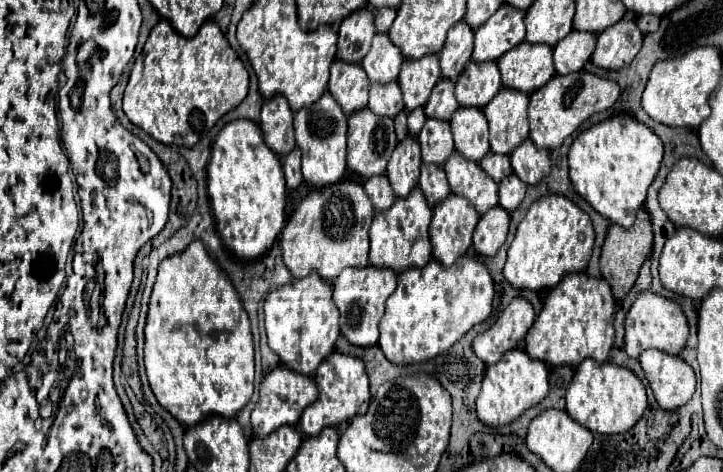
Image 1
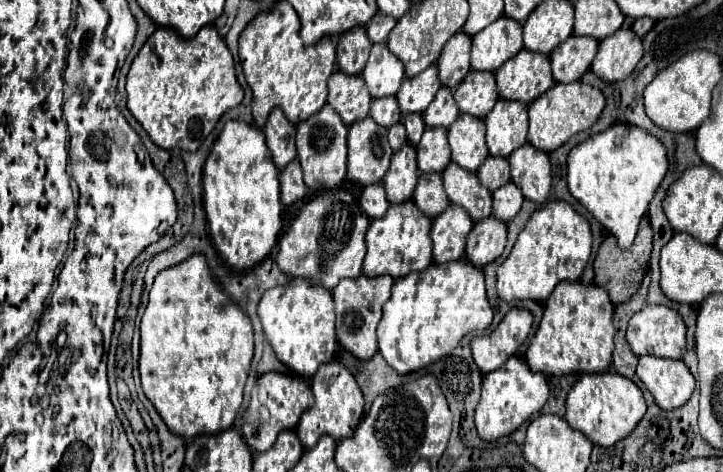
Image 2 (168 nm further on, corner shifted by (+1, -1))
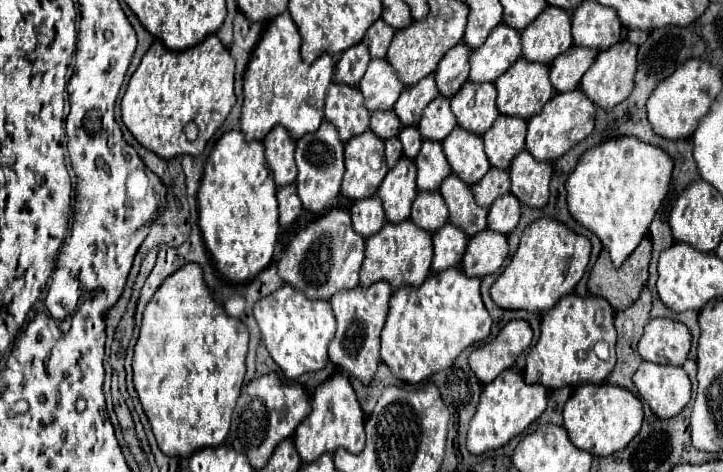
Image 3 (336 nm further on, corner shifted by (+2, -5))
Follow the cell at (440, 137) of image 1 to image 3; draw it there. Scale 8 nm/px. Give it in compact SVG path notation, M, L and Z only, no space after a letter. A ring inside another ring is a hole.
M423 141L423 147L415 159L417 165L417 187L419 191L437 191L447 175L451 175L451 165L443 153L439 141Z

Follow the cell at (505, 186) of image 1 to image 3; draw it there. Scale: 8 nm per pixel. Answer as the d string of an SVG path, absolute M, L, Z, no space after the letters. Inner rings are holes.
M507 193L489 207L489 217L487 217L489 229L507 235L515 229L515 225L519 223L519 217L521 217L521 203L517 201L517 197Z

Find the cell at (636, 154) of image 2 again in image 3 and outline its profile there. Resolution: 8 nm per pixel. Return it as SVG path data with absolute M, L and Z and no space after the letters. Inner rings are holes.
M635 137L607 139L585 151L569 175L567 205L571 215L595 233L603 249L611 253L613 265L619 267L647 235L649 225L667 195L673 161L659 147Z

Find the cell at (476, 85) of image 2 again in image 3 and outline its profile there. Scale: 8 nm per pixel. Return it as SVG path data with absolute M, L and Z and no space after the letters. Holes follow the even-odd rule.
M467 81L451 97L451 109L459 125L463 125L467 131L483 135L499 115L495 105L495 85Z

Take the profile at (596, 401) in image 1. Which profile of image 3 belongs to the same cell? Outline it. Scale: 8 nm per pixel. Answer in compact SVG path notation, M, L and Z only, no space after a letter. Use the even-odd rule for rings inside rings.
M609 383L579 385L565 403L563 417L571 441L591 455L611 455L625 449L625 445L639 433L643 423L641 401L631 391Z

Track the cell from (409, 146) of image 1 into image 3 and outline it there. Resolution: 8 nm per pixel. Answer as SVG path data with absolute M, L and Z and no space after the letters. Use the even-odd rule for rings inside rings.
M401 157L397 165L385 175L377 195L383 201L383 209L389 221L405 221L409 217L409 209L417 195L417 169L415 163L407 157Z

